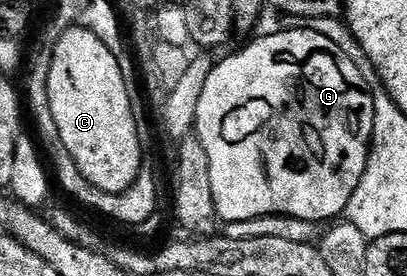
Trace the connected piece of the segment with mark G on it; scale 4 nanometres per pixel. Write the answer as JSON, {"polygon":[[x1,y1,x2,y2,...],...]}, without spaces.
{"polygon":[[309,29,278,31,227,59,219,58,204,81,194,122,196,136,208,155,215,216,222,223,265,215,290,215,315,225,321,219,337,220,356,193,370,156,374,97,367,93,366,83,367,76,336,41]]}

